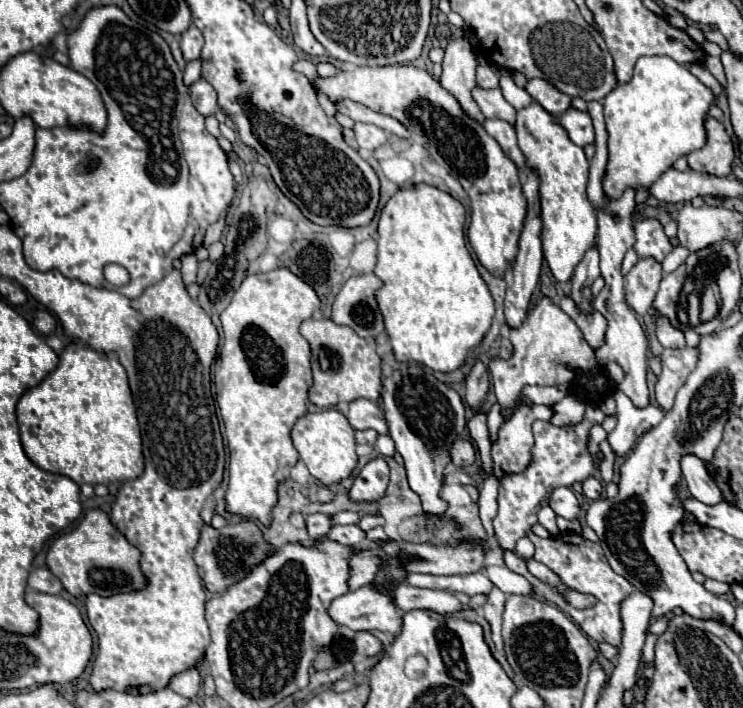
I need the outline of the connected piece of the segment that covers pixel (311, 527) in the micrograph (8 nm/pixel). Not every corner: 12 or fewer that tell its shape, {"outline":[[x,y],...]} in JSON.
{"outline":[[323,513],[307,515],[307,531],[313,539],[325,537],[331,529]]}

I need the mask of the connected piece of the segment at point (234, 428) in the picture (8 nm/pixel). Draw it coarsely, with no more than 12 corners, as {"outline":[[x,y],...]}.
{"outline":[[285,267],[221,313],[227,509],[265,525],[299,453],[319,309]]}

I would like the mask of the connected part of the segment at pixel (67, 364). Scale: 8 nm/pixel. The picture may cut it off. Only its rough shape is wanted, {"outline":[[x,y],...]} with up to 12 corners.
{"outline":[[69,343],[17,403],[27,457],[77,485],[143,473],[127,373]]}

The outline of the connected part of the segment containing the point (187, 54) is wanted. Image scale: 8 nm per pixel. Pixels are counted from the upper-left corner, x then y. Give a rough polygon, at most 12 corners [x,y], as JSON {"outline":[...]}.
{"outline":[[195,25],[181,35],[185,61],[197,59],[203,47]]}

